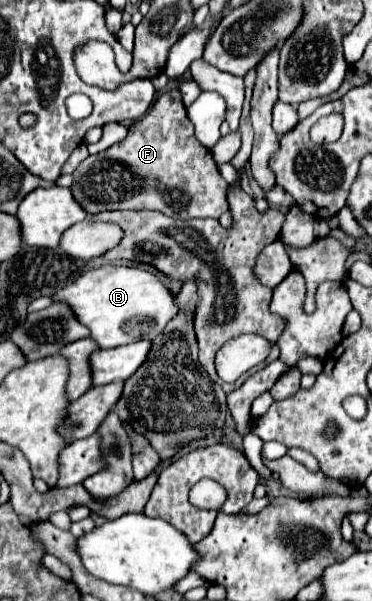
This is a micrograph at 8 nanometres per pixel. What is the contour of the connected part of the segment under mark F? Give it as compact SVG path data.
M168 89L164 95L160 95L152 105L150 113L146 113L140 121L134 121L128 127L126 139L98 153L98 159L100 159L98 167L84 167L82 161L72 173L74 199L88 213L114 211L114 209L154 209L174 219L194 219L194 217L218 219L224 211L228 211L228 199L226 199L228 183L222 179L212 159L212 153L204 145L200 145L200 141L194 137L194 129L186 115L180 89Z

